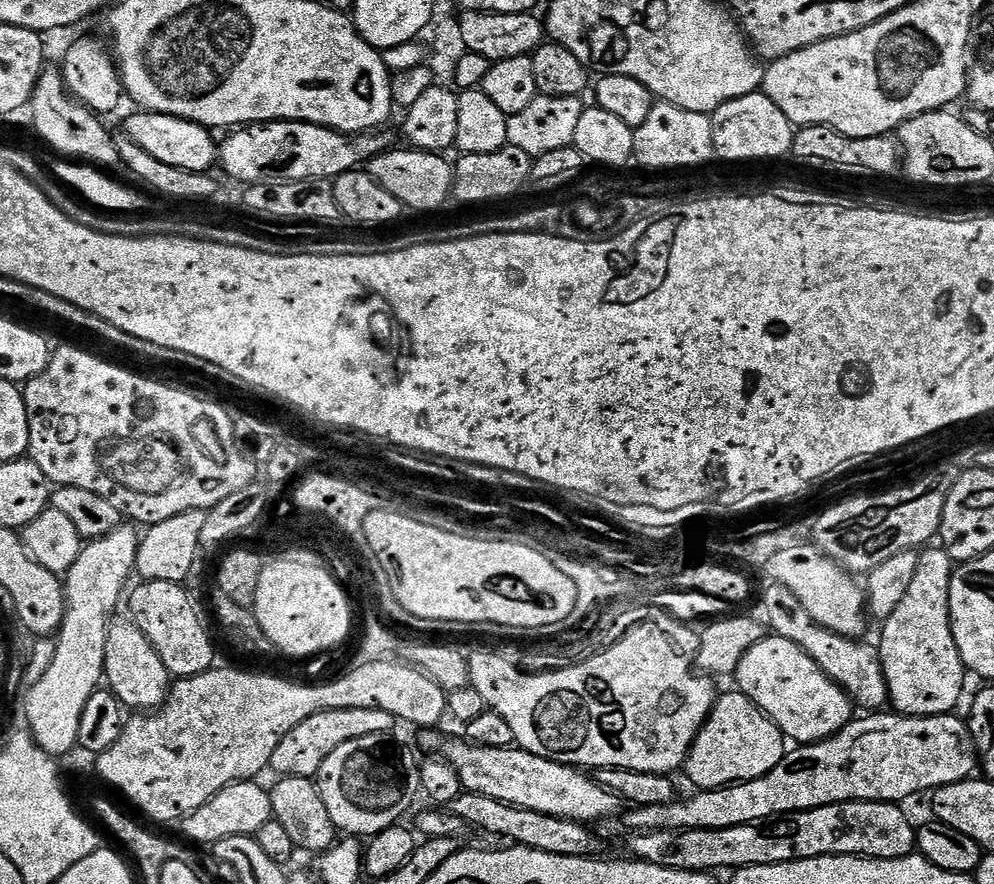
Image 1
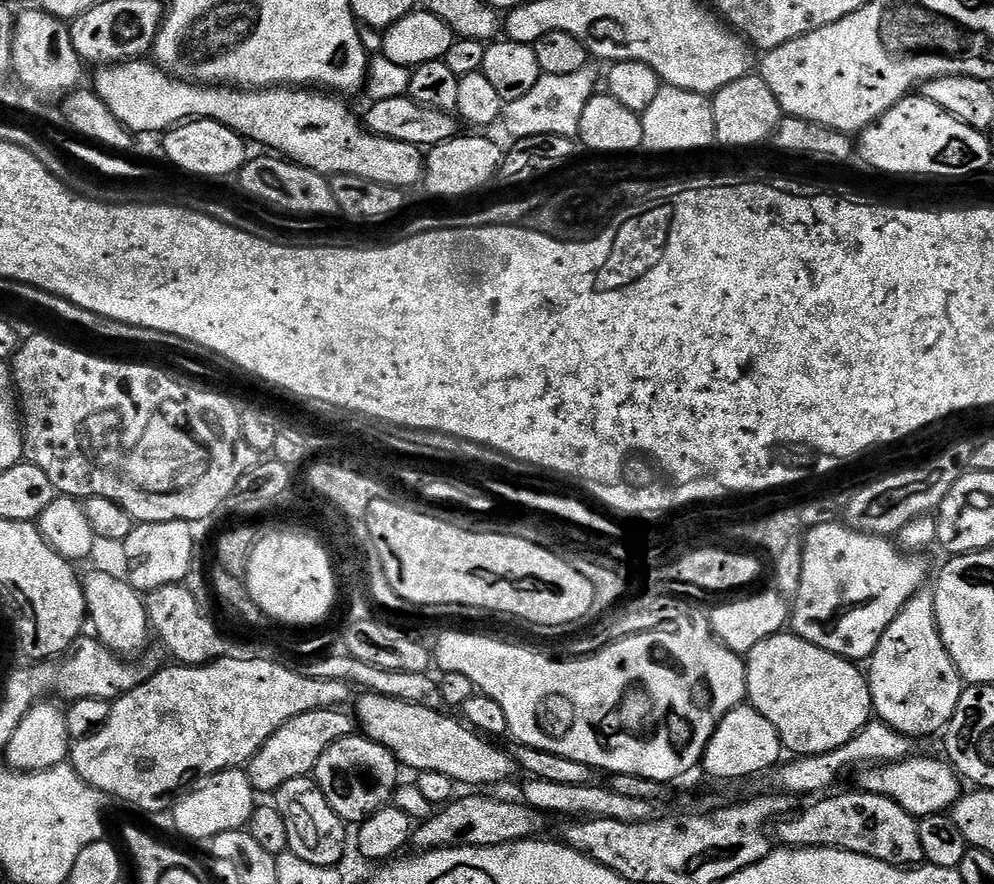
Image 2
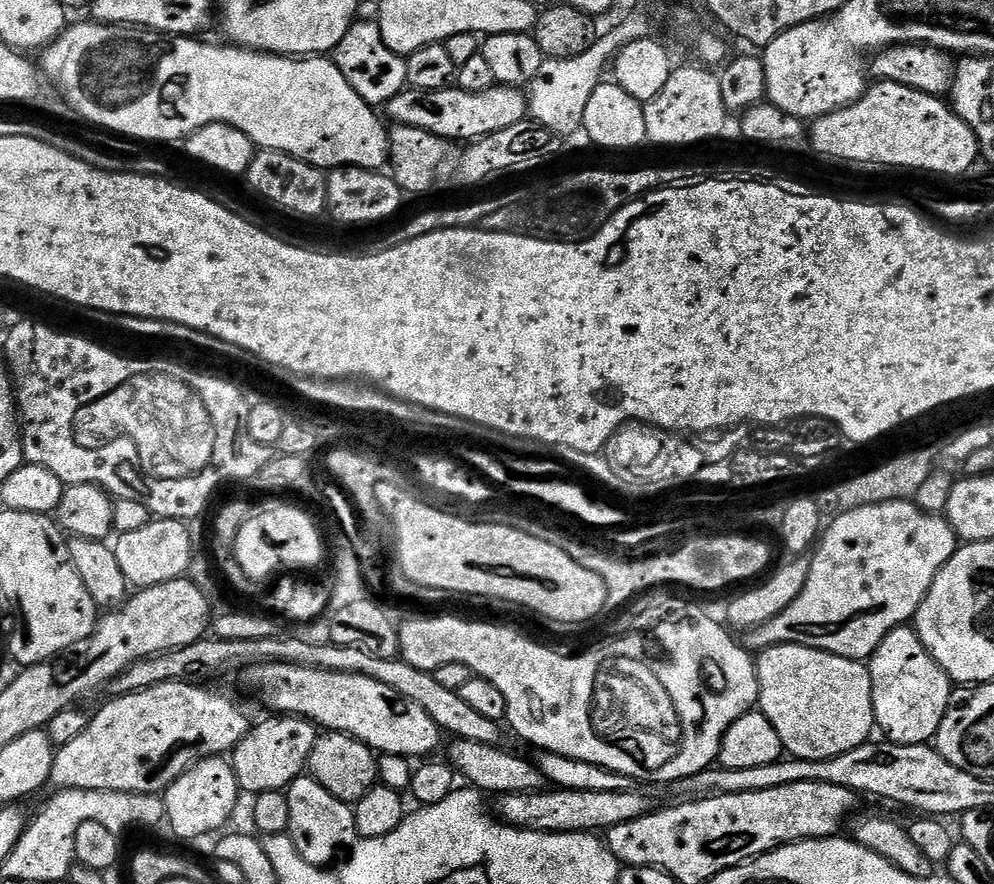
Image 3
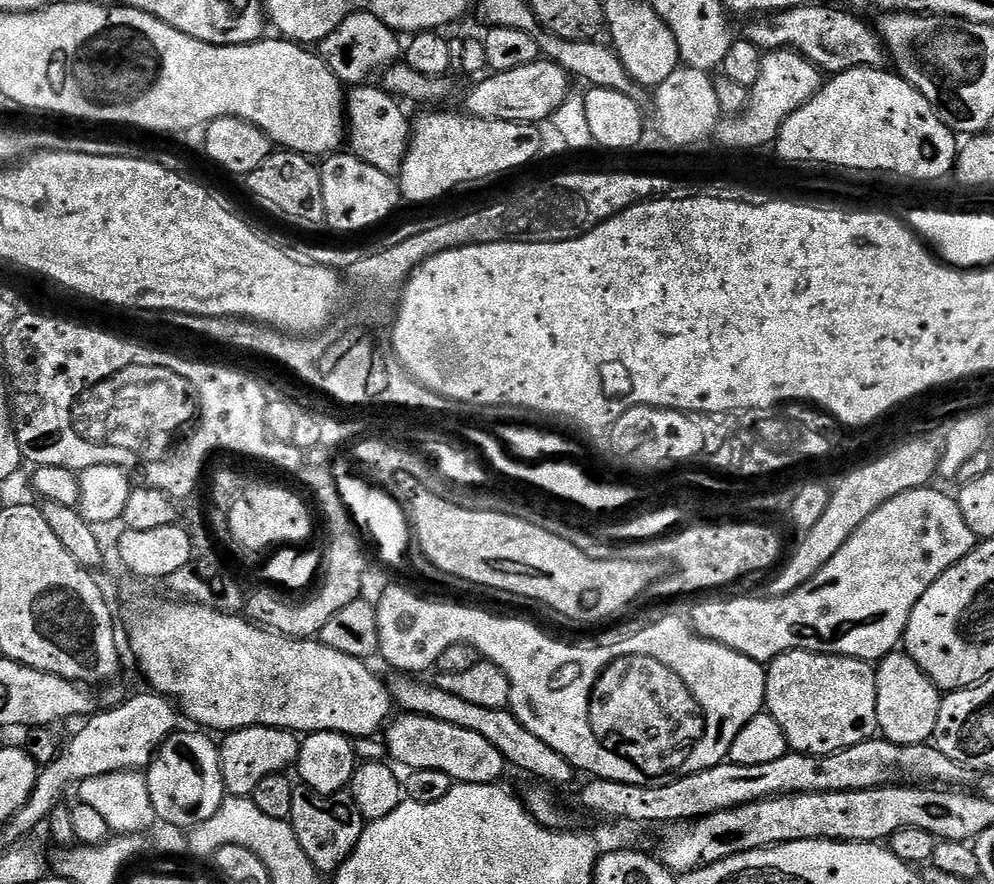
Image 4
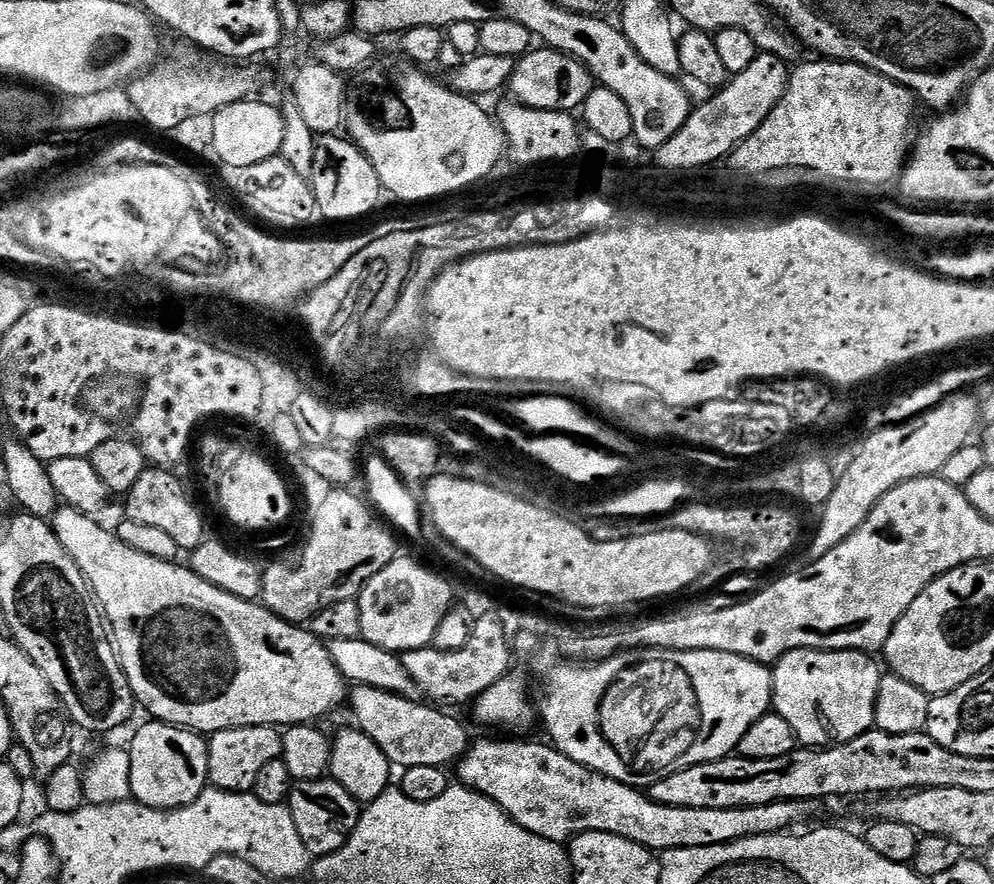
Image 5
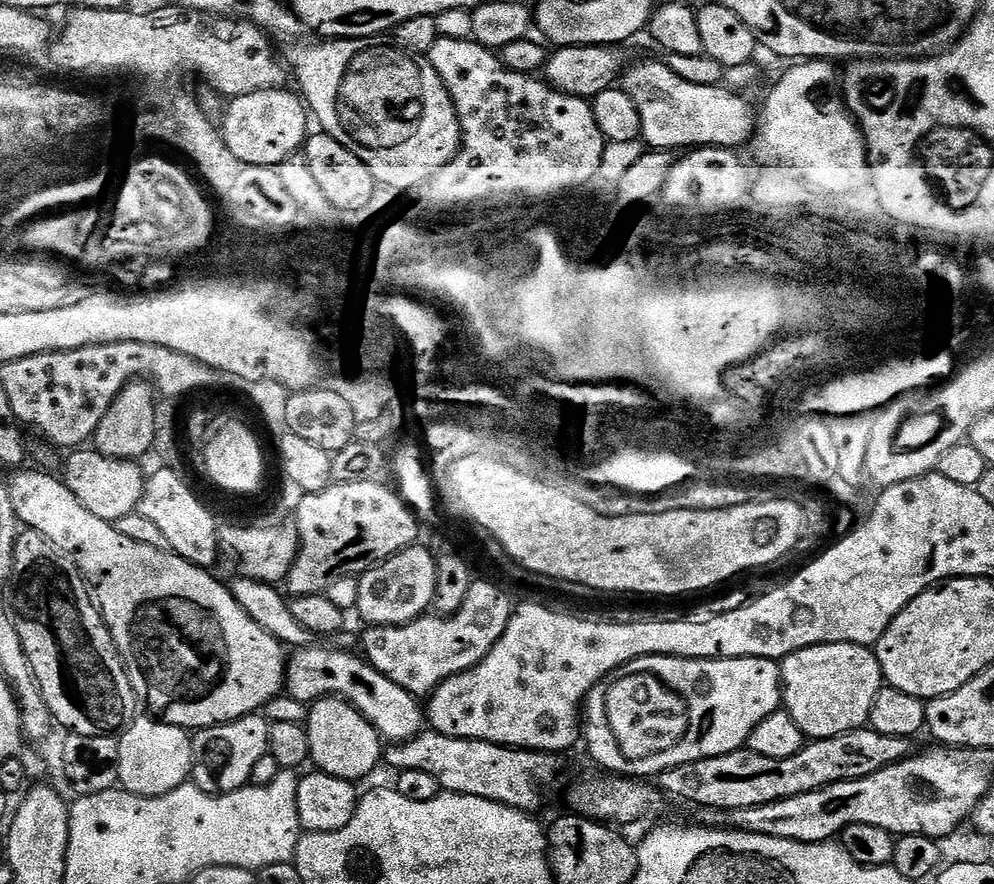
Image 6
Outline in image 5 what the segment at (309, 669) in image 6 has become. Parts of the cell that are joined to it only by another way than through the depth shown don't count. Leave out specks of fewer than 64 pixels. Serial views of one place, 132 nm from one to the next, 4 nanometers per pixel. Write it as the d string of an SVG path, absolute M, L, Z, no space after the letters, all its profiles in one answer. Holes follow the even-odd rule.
M355 685L350 692L350 704L352 700L352 712L356 715L355 723L361 732L365 732L374 742L378 742L378 750L386 754L386 758L397 769L403 770L414 766L452 766L459 761L460 757L468 751L470 737L468 732L452 716L447 716L447 711L433 706L428 702L402 698L393 692L376 690L374 686Z

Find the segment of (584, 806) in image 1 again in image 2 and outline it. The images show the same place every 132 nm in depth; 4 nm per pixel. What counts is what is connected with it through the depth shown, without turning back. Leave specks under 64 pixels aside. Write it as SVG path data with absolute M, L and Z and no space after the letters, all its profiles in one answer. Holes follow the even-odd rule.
M364 692L361 700L355 701L354 720L359 731L368 739L386 746L395 754L405 769L413 768L413 773L437 772L446 774L446 778L455 780L457 785L464 784L500 784L518 772L518 765L512 758L511 751L495 748L491 739L468 727L467 723L455 720L452 716L443 716L443 711L426 706L414 706L410 702L402 702L398 698L386 698L373 692Z

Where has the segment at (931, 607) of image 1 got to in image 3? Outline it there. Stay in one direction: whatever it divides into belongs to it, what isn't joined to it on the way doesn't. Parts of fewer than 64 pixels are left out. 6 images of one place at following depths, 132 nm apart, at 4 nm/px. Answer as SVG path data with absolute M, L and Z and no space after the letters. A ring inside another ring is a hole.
M905 626L890 630L890 634L882 638L878 650L874 650L867 665L872 687L876 728L884 731L888 735L885 737L893 744L928 744L935 737L938 726L942 726L942 718L948 709L954 685L942 670L942 666L934 662L934 658L926 650L915 627Z

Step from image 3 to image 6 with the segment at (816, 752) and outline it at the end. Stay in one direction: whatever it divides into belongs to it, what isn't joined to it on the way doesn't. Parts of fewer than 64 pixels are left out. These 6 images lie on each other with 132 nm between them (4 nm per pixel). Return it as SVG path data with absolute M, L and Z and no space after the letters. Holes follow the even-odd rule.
M819 644L791 652L780 664L782 704L805 737L834 738L865 727L870 706L885 683L875 651L863 644Z

